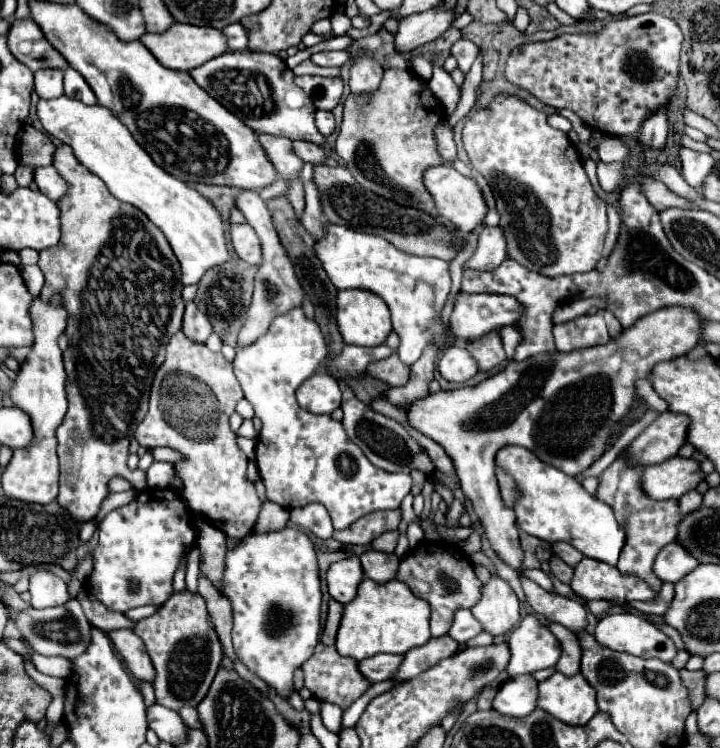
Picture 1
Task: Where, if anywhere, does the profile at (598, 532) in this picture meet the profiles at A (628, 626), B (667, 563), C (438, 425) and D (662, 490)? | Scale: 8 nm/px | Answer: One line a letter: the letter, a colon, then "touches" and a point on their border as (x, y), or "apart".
A: apart
B: apart
C: touches (536, 456)
D: apart

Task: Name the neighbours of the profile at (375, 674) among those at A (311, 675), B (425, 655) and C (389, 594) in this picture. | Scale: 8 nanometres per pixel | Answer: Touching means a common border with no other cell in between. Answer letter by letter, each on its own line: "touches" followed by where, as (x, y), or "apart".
A: touches (363, 673)
B: touches (399, 666)
C: touches (381, 653)

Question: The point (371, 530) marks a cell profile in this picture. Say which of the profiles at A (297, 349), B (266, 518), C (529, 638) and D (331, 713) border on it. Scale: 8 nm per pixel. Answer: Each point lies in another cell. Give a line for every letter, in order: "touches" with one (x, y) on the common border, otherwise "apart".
A: touches (366, 516)
B: apart
C: apart
D: apart

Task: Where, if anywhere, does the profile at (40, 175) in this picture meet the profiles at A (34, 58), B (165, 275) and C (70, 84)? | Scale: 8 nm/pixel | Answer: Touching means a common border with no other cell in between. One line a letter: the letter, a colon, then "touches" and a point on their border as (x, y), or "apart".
A: apart
B: touches (63, 179)
C: apart

